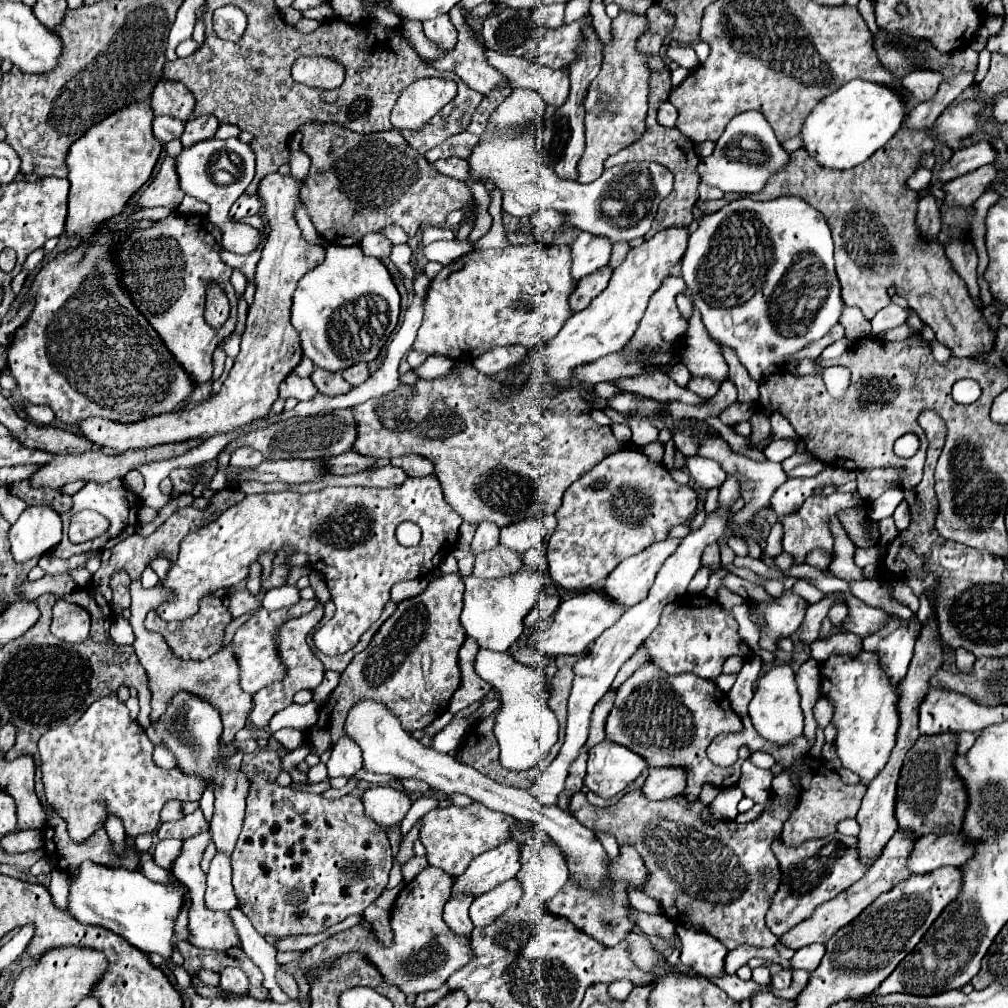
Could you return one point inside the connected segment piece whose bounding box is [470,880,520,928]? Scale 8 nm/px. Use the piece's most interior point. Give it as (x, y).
(485, 908)

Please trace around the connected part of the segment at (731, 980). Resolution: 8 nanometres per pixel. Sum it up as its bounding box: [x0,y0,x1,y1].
[710,974,758,1000]

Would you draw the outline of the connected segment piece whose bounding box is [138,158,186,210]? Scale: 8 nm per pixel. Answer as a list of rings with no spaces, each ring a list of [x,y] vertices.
[[[166,158],[160,164],[160,170],[156,178],[148,184],[146,190],[142,190],[138,198],[140,208],[154,208],[154,206],[164,206],[176,210],[186,194],[182,194],[178,186],[178,176],[174,172],[174,158]]]

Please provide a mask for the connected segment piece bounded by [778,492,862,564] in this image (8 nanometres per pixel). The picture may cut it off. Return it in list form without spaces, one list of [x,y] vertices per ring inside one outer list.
[[[852,492],[852,494],[830,494],[830,496],[810,496],[802,508],[798,512],[792,512],[788,516],[778,516],[778,522],[782,524],[784,528],[784,536],[782,536],[782,546],[784,546],[784,552],[792,554],[794,560],[800,564],[804,560],[804,556],[814,550],[814,548],[824,548],[824,550],[832,550],[832,534],[828,530],[828,518],[830,516],[836,516],[840,510],[844,508],[850,508],[850,506],[858,506],[862,502],[860,494],[858,492]]]

